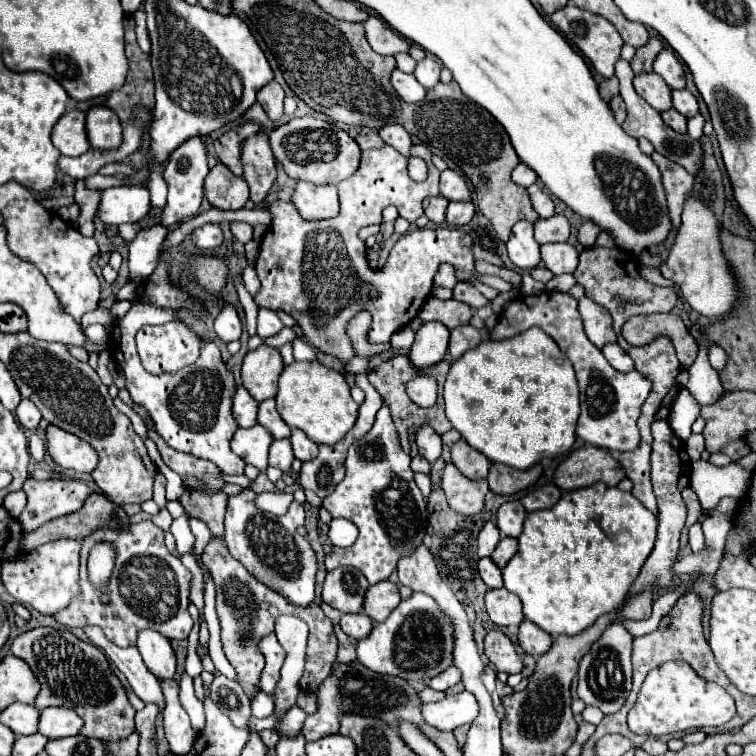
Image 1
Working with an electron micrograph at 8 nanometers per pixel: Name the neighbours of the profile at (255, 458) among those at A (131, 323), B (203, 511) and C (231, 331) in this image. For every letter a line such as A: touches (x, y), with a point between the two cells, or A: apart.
A: touches (233, 451)
B: apart
C: apart

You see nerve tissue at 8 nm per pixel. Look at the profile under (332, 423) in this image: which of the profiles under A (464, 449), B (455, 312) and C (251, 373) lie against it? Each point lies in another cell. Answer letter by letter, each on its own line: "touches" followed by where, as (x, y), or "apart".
A: apart
B: apart
C: touches (277, 382)

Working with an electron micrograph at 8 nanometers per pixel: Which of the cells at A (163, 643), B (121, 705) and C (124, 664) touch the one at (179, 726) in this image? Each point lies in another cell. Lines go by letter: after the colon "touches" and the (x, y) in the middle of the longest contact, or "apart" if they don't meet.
A: touches (165, 678)
B: apart
C: touches (161, 692)

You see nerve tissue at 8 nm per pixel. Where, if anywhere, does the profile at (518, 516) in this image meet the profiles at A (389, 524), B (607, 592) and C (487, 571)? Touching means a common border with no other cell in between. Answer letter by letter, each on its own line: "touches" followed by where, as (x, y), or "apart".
A: apart
B: touches (522, 525)
C: apart

